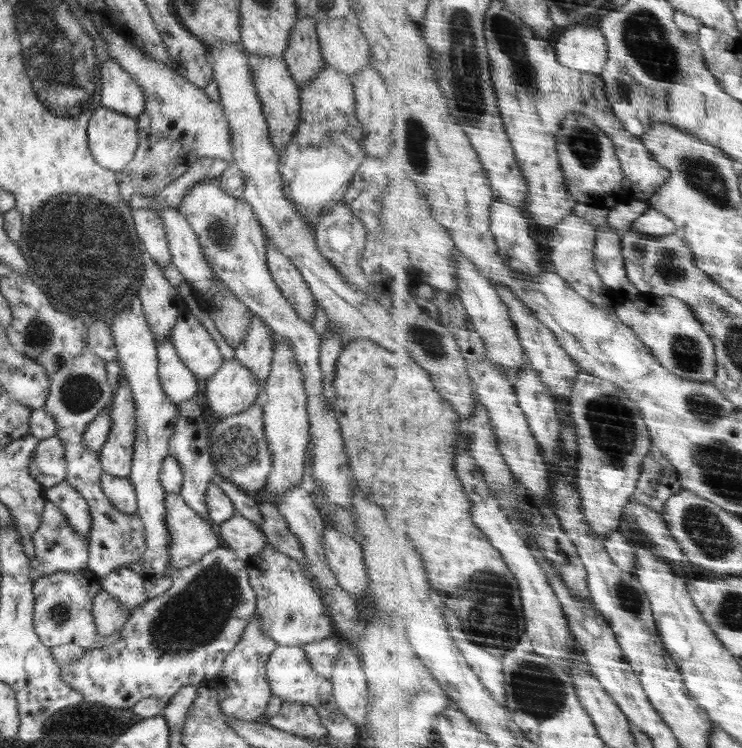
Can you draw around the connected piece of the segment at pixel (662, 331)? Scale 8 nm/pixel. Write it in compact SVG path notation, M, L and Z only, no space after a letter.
M648 296L648 300L650 306L644 297L622 301L615 315L637 332L668 370L688 380L714 382L719 369L717 348L711 334L708 334L703 322L696 317L692 307L681 298L673 296L659 297L658 300Z

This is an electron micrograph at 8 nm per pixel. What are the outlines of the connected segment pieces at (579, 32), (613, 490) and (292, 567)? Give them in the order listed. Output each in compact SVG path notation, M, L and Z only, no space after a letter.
M573 26L553 42L559 61L576 71L604 72L609 61L610 46L599 27Z
M588 371L576 377L571 410L579 435L578 478L585 513L605 544L608 532L625 528L625 508L635 500L646 457L654 446L651 431L638 403L619 384Z
M268 543L261 553L246 557L246 561L249 564L247 566L249 581L256 593L255 614L259 618L261 630L265 636L275 640L278 646L296 647L335 636L322 593L315 588L314 582L308 578L302 567L293 558L290 558L286 553L277 551Z

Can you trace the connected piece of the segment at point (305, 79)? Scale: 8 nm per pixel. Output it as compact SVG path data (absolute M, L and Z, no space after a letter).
M298 8L297 21L289 34L288 46L282 56L299 88L307 85L326 66L312 20L312 17Z

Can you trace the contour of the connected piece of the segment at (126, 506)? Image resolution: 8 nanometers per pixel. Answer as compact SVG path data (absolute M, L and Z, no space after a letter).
M104 472L101 475L101 487L108 500L111 500L121 513L137 514L137 496L129 477L117 477Z

